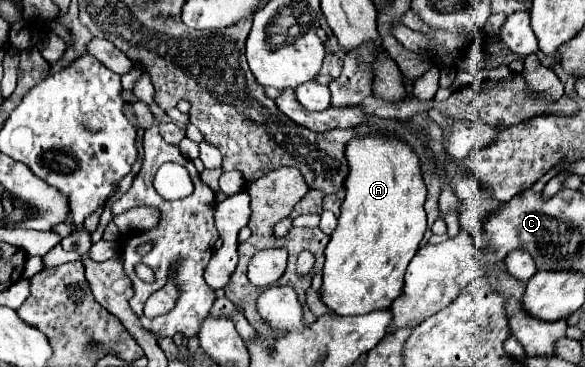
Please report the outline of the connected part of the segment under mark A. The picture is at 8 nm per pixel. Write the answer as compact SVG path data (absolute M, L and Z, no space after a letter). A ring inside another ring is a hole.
M366 135L364 139L354 139L348 143L346 147L346 159L348 159L348 167L350 167L350 173L346 177L346 199L342 203L342 213L338 217L338 227L336 231L330 235L330 243L326 245L324 249L324 255L326 255L326 263L324 263L324 271L322 271L322 287L320 287L320 299L322 303L336 315L366 315L366 313L372 313L372 311L378 311L378 309L388 309L392 305L392 301L398 299L398 295L402 295L402 287L404 287L404 273L406 273L406 267L408 263L412 261L412 257L416 255L418 251L418 245L424 237L424 231L426 231L426 213L422 209L424 205L424 199L426 199L426 187L424 187L424 181L420 177L420 167L418 167L418 155L406 145L406 143L400 143L398 139L390 139L388 135L376 135L376 137L370 137Z

